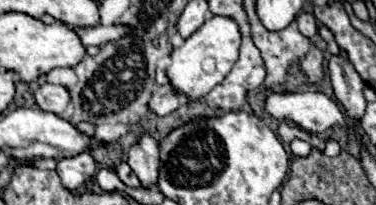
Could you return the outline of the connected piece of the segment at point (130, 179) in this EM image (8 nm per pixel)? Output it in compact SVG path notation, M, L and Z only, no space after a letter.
M121 162L121 164L119 164L119 168L117 168L117 176L119 176L121 182L123 182L125 186L129 186L129 188L139 188L139 186L141 186L139 178L133 174L133 170L129 168L127 162Z

